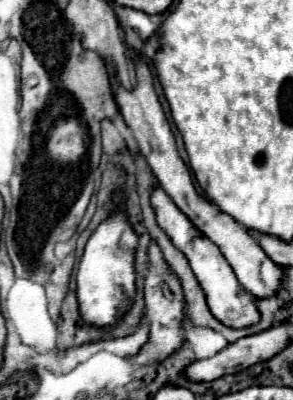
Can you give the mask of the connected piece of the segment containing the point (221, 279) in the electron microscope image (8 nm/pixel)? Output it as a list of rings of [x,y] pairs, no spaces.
[[[156,188],[152,192],[152,206],[156,210],[156,218],[158,218],[160,228],[166,230],[166,234],[170,236],[174,246],[180,252],[184,252],[184,256],[188,258],[188,262],[190,262],[190,266],[204,290],[208,308],[214,314],[214,318],[230,328],[248,328],[248,326],[258,324],[260,310],[256,306],[256,298],[238,286],[234,270],[230,268],[230,264],[226,262],[226,258],[222,256],[218,246],[214,242],[210,242],[206,236],[202,236],[202,232],[198,232],[198,228],[176,208],[176,204],[170,200],[170,196],[162,188]]]

